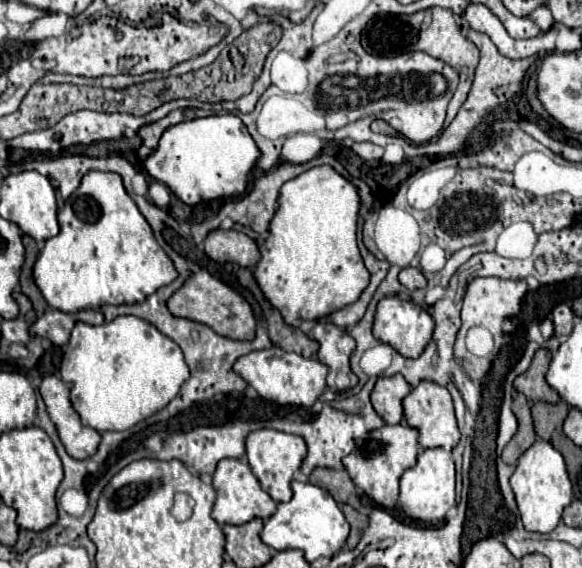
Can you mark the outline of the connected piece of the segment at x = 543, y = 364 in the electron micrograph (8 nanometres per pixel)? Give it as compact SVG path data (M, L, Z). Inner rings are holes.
M538 349L530 369L526 373L518 375L514 381L514 387L520 393L524 393L530 401L538 401L538 399L548 401L548 403L560 401L558 393L546 381L546 371L550 367L550 359L552 359L552 353L548 349Z

